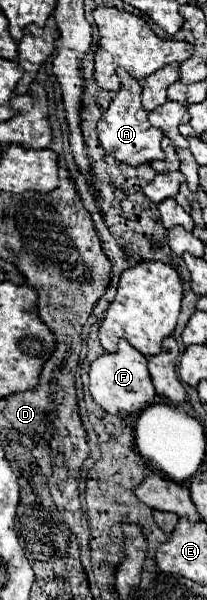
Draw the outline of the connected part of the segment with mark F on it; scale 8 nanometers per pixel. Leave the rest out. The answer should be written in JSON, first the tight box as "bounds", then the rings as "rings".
{"bounds":[89,339,155,413],"rings":[[[125,339],[119,341],[117,353],[103,353],[91,363],[89,379],[91,379],[89,389],[93,399],[109,413],[117,413],[117,411],[137,413],[147,405],[151,405],[155,399],[155,387],[147,371],[147,359],[143,353],[133,349]]]}

